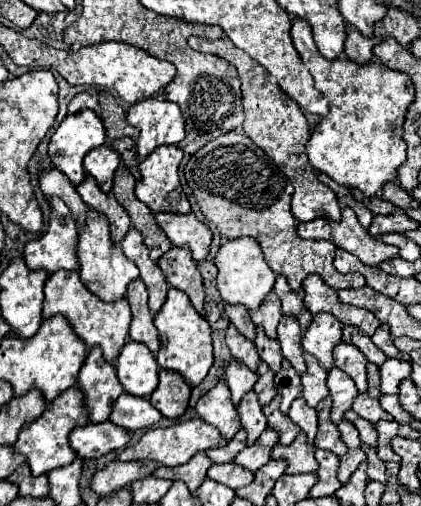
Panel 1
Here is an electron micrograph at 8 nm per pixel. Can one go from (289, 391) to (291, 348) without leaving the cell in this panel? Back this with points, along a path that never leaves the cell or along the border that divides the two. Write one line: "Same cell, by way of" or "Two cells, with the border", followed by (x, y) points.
Two cells, with the border (283, 358), (286, 358), (290, 362), (290, 365), (292, 365), (292, 367), (294, 367), (294, 369), (299, 374), (301, 374)

